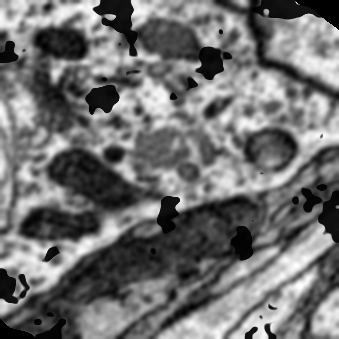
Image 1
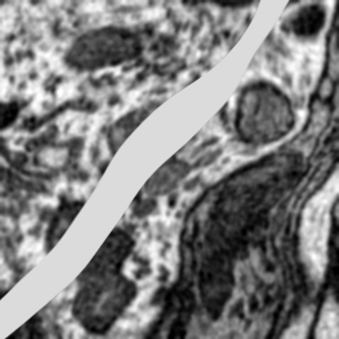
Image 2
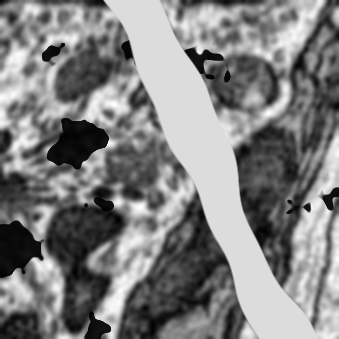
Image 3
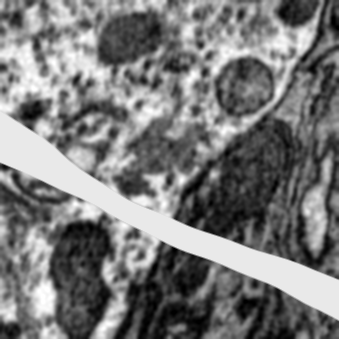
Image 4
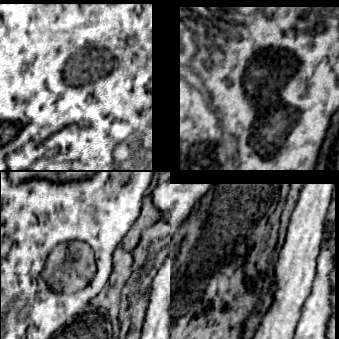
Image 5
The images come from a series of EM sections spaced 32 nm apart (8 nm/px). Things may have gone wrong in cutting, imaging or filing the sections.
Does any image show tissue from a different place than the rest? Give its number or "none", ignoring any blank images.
none

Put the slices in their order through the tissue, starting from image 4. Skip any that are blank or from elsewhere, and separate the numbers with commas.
4, 2, 5, 3, 1

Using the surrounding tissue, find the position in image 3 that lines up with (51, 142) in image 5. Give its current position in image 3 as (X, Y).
(41, 152)

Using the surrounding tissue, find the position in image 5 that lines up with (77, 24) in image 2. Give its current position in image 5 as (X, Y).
(68, 40)

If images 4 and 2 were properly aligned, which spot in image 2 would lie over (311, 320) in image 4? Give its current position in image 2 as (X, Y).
(335, 308)

